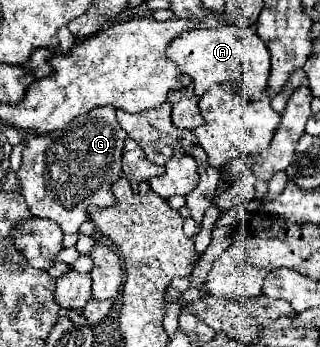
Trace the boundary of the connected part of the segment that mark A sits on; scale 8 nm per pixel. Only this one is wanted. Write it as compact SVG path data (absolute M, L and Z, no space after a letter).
M223 25L217 29L191 29L167 47L167 59L175 61L183 75L193 79L195 93L201 97L209 91L213 83L235 83L237 93L249 99L259 99L267 95L267 77L269 77L269 51L265 43L255 35L253 27L235 27Z

